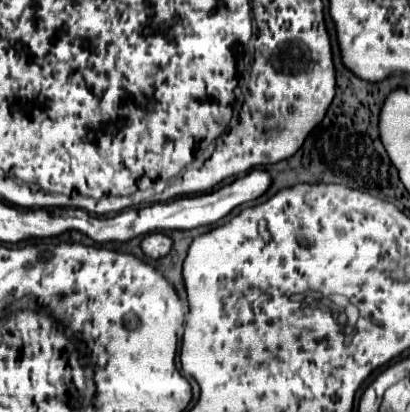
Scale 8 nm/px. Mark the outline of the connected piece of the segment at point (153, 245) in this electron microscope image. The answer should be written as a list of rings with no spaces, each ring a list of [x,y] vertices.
[[[149,233],[141,241],[141,251],[151,259],[159,259],[159,257],[167,255],[169,249],[171,249],[171,239],[163,233]]]

